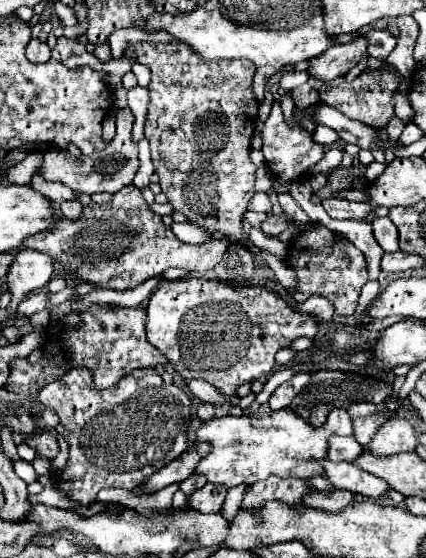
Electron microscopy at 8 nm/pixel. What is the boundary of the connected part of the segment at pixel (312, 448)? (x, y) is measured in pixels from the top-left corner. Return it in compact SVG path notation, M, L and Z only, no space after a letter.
M263 403L253 415L241 417L219 417L203 423L197 433L197 441L209 441L213 449L209 455L199 461L197 473L205 475L211 483L221 483L225 487L235 487L241 483L251 485L253 481L267 479L269 475L277 477L319 477L323 467L317 463L327 457L329 435L351 437L353 423L347 409L335 407L327 415L327 421L321 427L311 425L301 419L291 407L281 411L271 411L269 403Z

